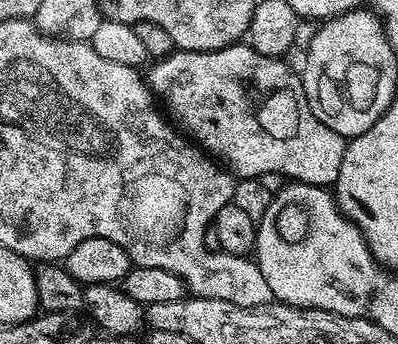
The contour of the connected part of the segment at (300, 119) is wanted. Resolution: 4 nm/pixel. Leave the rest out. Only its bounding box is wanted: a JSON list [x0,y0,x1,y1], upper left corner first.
[147,42,347,186]

